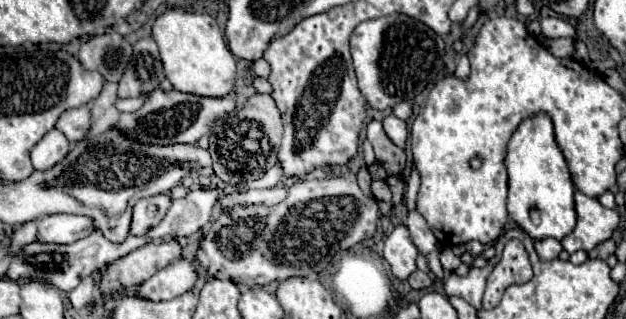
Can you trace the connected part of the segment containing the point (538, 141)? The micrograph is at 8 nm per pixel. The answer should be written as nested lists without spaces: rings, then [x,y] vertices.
[[[547,112],[531,114],[517,126],[507,146],[505,166],[509,174],[509,198],[507,198],[509,216],[531,238],[551,236],[561,240],[563,236],[567,236],[575,228],[577,220],[573,200],[575,186],[571,182],[569,166],[555,142],[553,122]]]

